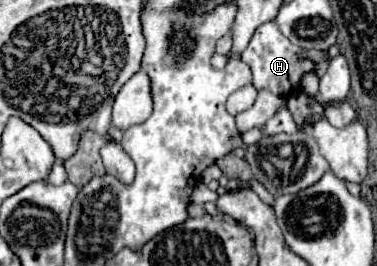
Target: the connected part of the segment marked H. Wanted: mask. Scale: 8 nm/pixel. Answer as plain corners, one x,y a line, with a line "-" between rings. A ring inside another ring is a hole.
273,21
261,25
255,31
255,35
249,41
247,49
243,51
241,59
251,67
255,89
269,89
271,93
281,95
281,97
293,95
299,89
301,77
307,71
315,69
317,75
323,75
327,65
329,65
327,53
319,53
319,51
311,51
311,49
299,49
297,45
287,41
287,37
283,37
283,33
279,33
279,27

